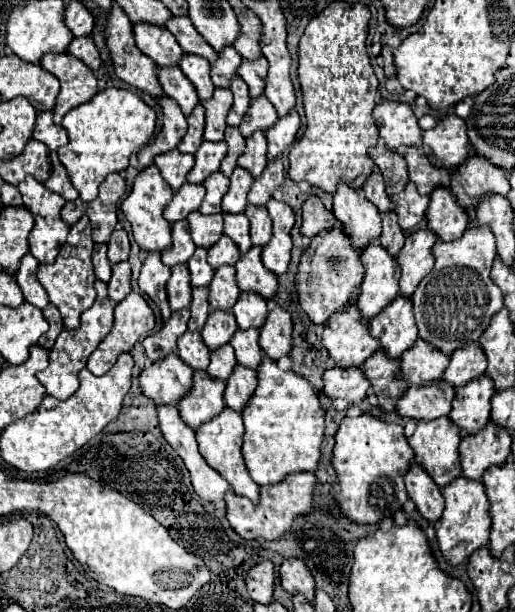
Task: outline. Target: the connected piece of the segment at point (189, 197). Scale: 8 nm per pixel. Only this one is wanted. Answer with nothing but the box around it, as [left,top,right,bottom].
[165,183,205,223]

